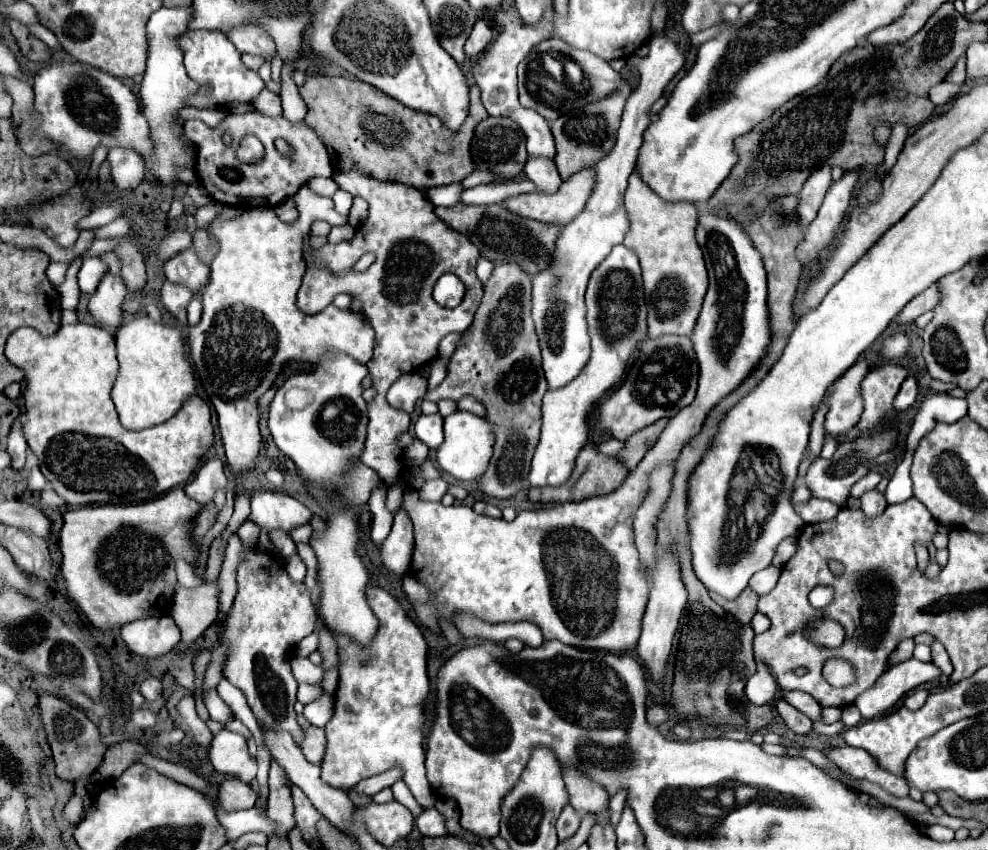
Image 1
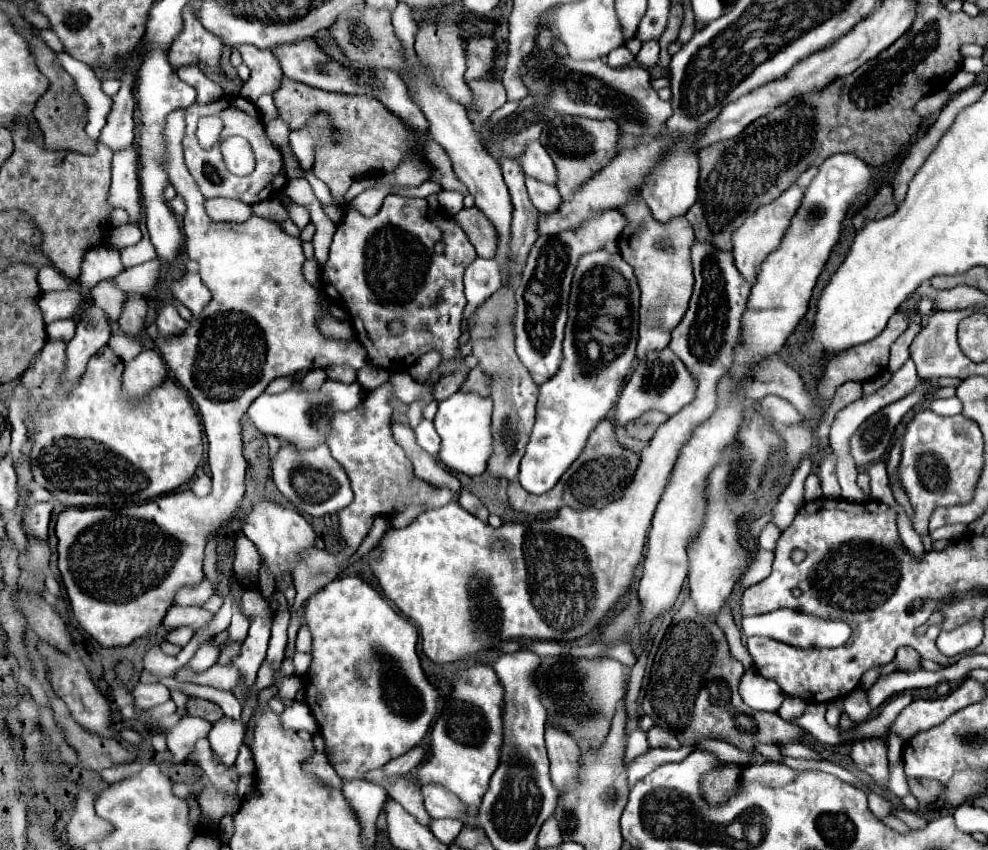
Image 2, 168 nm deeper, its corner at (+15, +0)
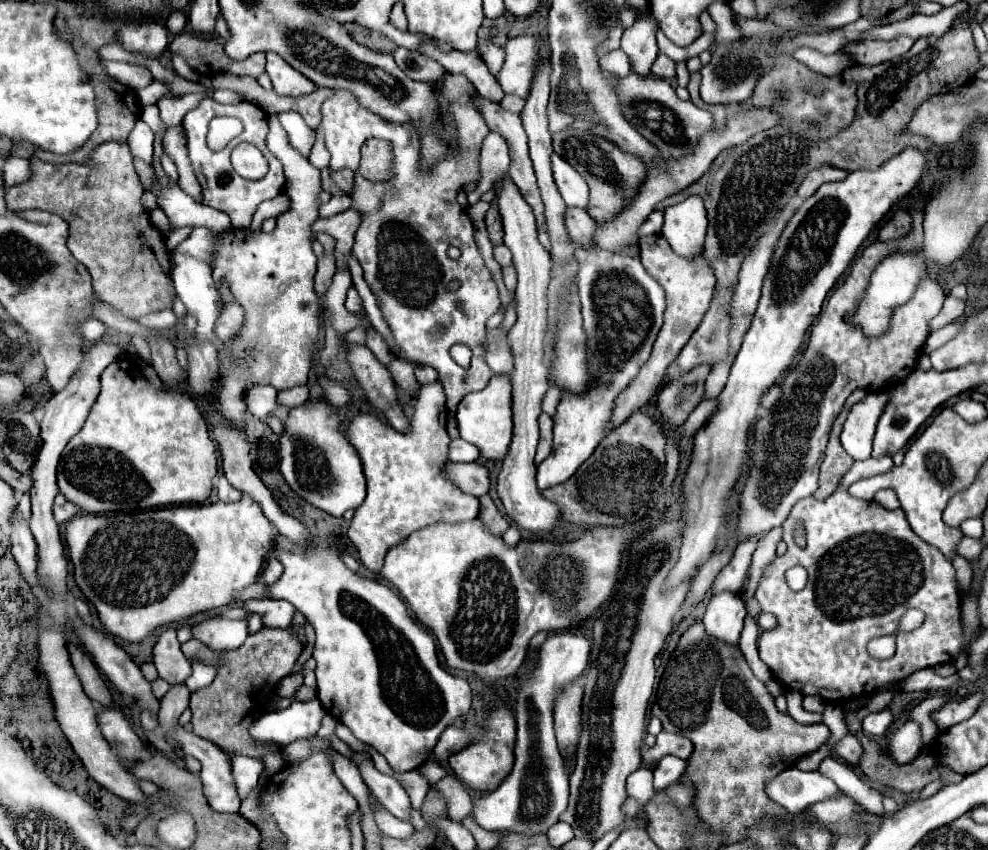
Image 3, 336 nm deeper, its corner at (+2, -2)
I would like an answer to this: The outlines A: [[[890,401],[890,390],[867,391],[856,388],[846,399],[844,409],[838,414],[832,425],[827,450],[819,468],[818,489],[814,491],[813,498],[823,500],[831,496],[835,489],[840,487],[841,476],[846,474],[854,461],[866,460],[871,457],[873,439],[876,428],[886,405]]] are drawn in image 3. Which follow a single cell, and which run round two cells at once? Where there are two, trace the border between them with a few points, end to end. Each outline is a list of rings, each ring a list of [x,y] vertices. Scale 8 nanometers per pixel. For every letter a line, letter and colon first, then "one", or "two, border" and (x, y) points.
A: two, border (869, 392), (849, 410), (839, 435), (841, 446), (855, 460)

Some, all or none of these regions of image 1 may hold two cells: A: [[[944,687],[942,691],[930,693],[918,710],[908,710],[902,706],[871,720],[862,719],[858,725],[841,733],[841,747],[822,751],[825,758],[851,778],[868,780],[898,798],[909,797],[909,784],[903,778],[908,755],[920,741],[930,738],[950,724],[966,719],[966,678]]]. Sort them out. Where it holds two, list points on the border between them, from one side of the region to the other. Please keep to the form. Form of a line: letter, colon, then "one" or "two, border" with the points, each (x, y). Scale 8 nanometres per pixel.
A: two, border (842, 744), (865, 749), (881, 767), (902, 777)

